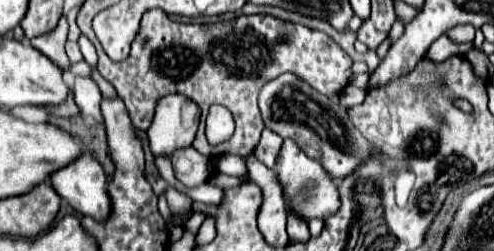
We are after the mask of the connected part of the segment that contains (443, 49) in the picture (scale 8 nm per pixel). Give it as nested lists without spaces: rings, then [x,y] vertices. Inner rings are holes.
[[[444,35],[444,37],[438,37],[438,39],[430,45],[428,57],[430,57],[432,61],[444,61],[446,57],[452,57],[452,55],[464,55],[464,53],[468,53],[472,47],[474,47],[474,43],[456,43],[456,41],[452,41],[448,35]]]

